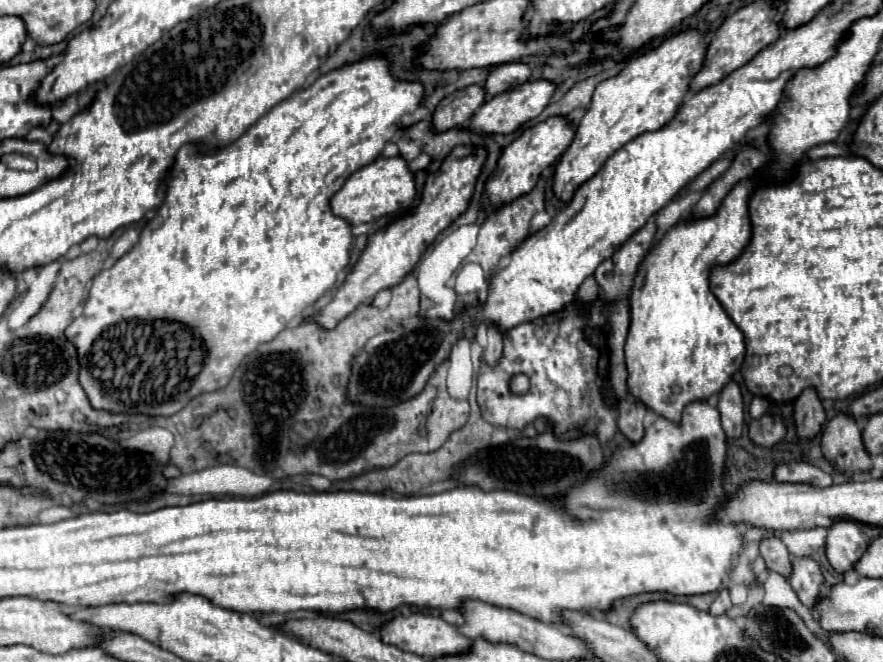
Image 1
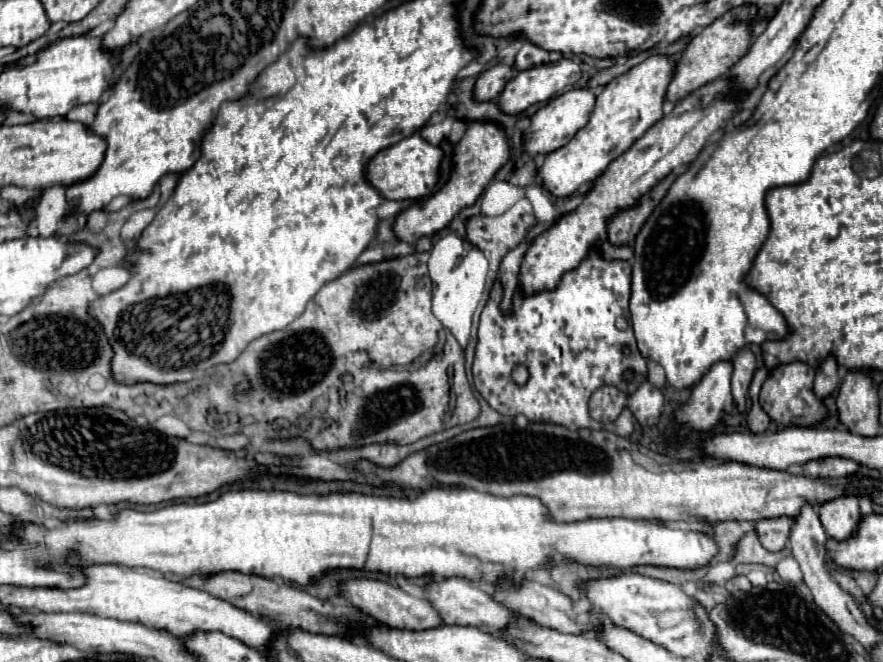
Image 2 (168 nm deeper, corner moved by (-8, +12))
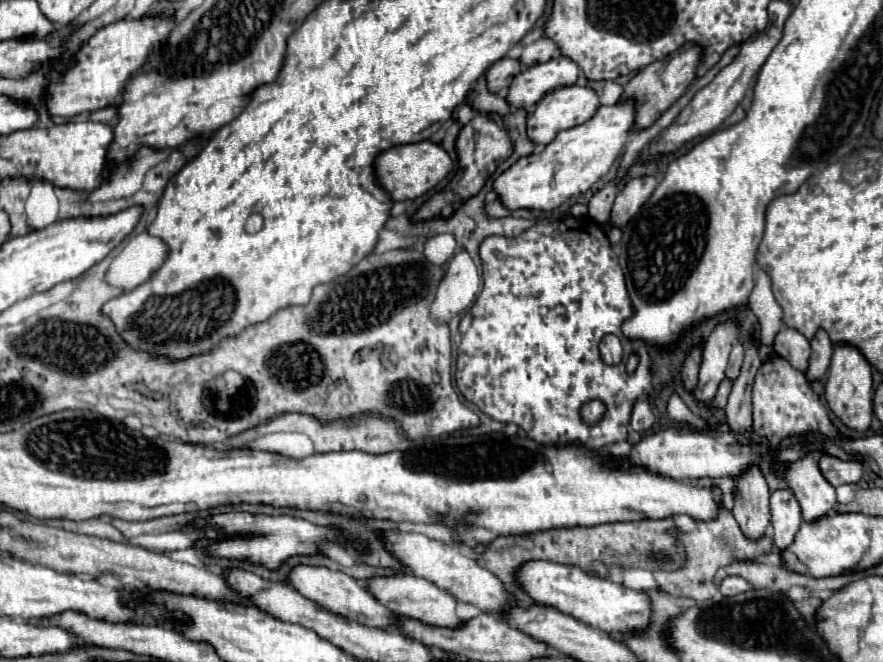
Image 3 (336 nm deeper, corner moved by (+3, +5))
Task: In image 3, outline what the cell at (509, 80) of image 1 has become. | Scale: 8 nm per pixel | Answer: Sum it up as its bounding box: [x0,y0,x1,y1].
[519,38,557,66]

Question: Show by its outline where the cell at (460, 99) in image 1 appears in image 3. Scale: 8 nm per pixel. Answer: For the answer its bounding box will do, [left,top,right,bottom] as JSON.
[485,58,521,94]

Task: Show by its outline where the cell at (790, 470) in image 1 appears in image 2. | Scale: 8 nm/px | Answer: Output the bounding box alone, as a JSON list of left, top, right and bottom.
[804,457,860,479]

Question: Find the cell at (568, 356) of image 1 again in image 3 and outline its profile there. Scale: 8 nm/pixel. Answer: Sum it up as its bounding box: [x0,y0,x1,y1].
[457,216,651,450]

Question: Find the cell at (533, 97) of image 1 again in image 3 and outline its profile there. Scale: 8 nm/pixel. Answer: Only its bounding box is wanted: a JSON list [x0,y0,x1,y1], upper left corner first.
[505,56,579,108]

